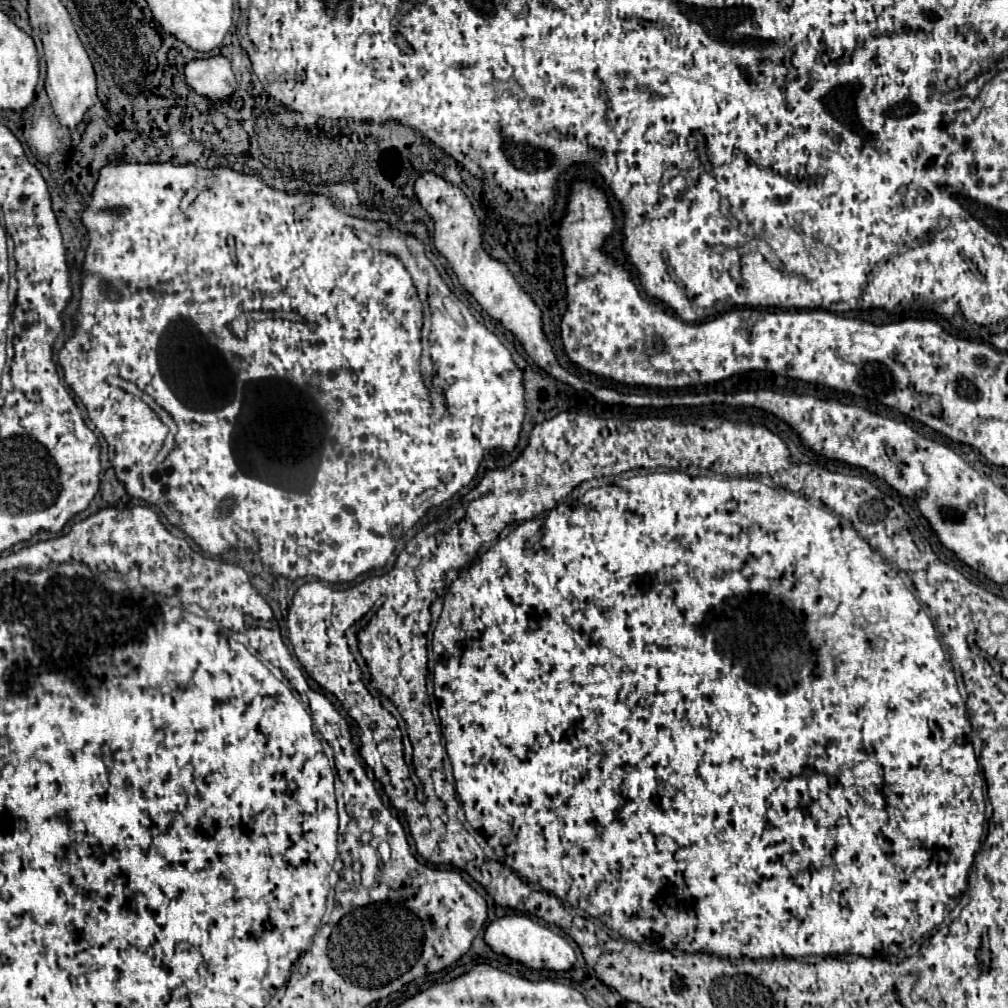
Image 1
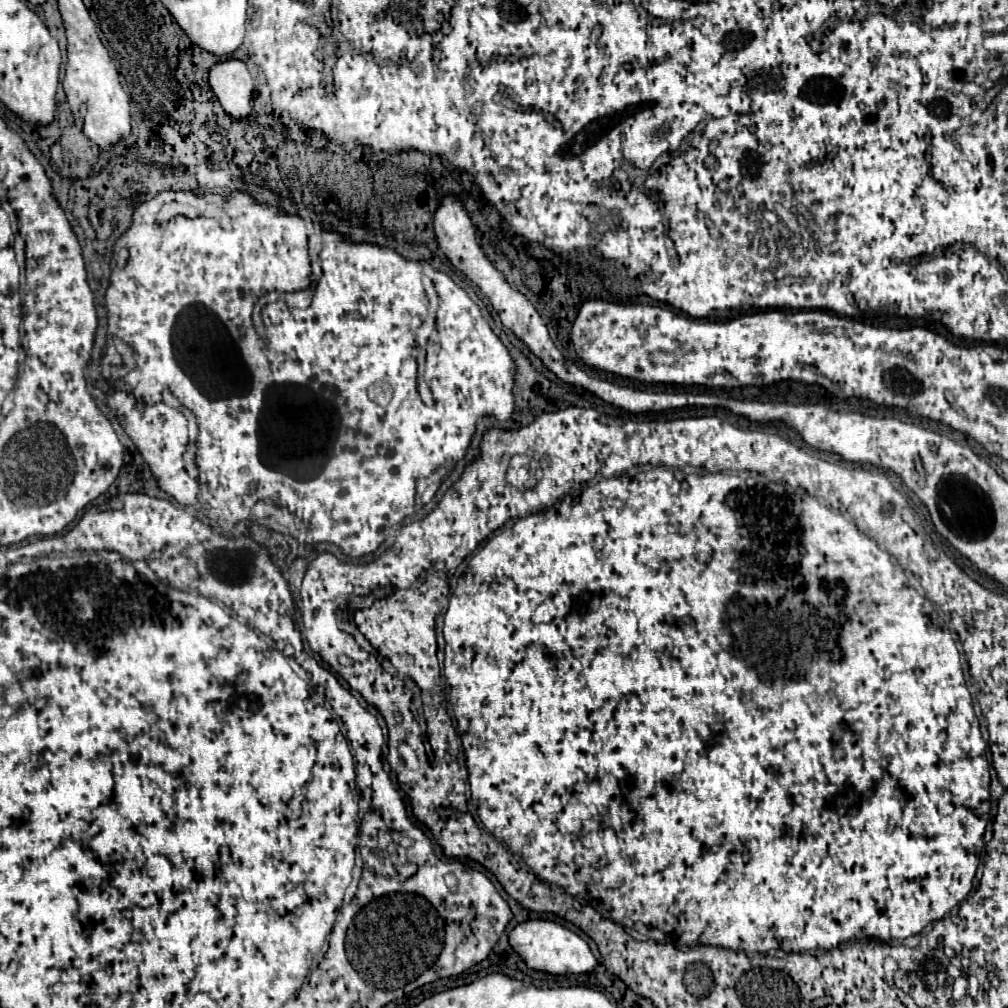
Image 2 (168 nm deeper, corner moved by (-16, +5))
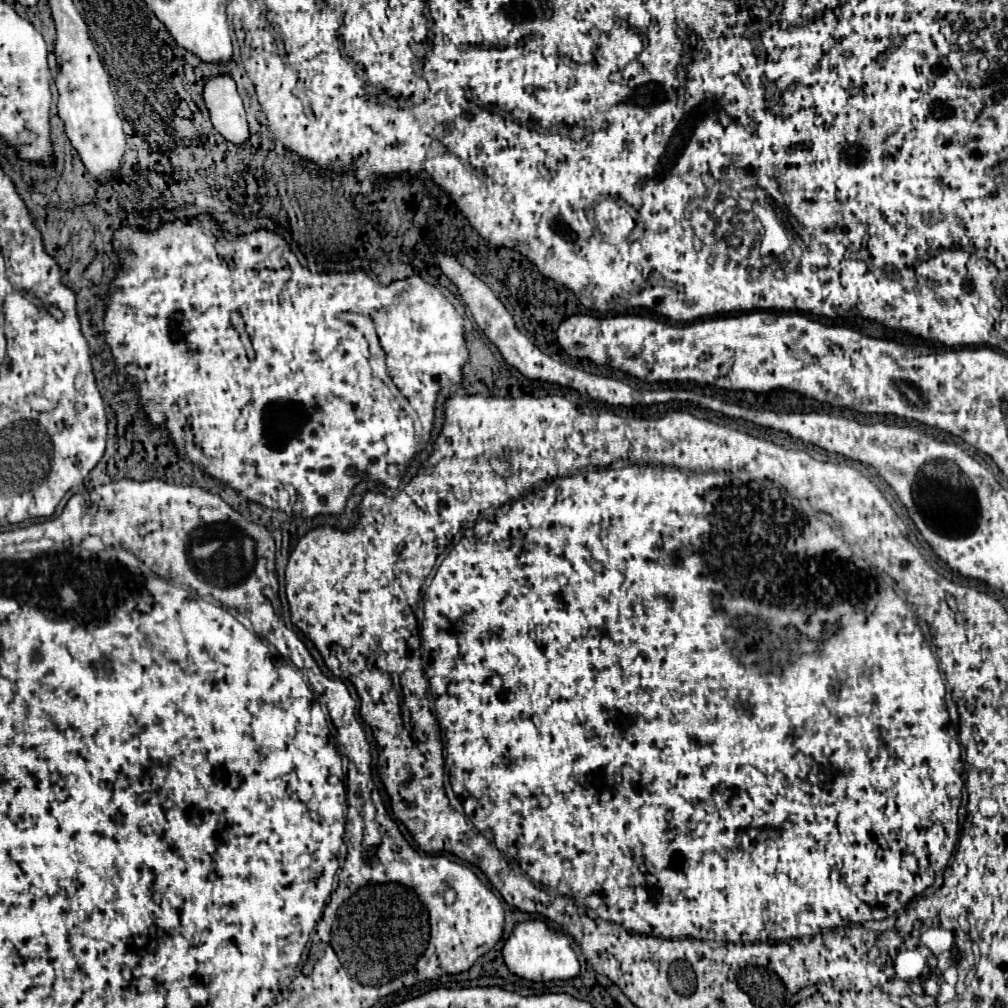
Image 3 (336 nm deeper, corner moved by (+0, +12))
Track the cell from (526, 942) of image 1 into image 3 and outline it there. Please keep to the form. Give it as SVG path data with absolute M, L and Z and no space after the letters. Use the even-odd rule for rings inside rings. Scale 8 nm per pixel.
M528 920L514 928L510 938L502 948L504 962L508 970L530 982L550 982L550 980L570 980L580 974L580 962L572 950L566 934L554 932L542 920Z

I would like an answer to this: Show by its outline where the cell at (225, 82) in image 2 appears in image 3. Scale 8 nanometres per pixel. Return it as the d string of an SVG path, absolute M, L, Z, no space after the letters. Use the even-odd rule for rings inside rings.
M230 76L210 78L204 88L204 100L210 110L214 128L226 142L242 146L248 138L248 122L242 106L242 98L236 92L236 84Z

